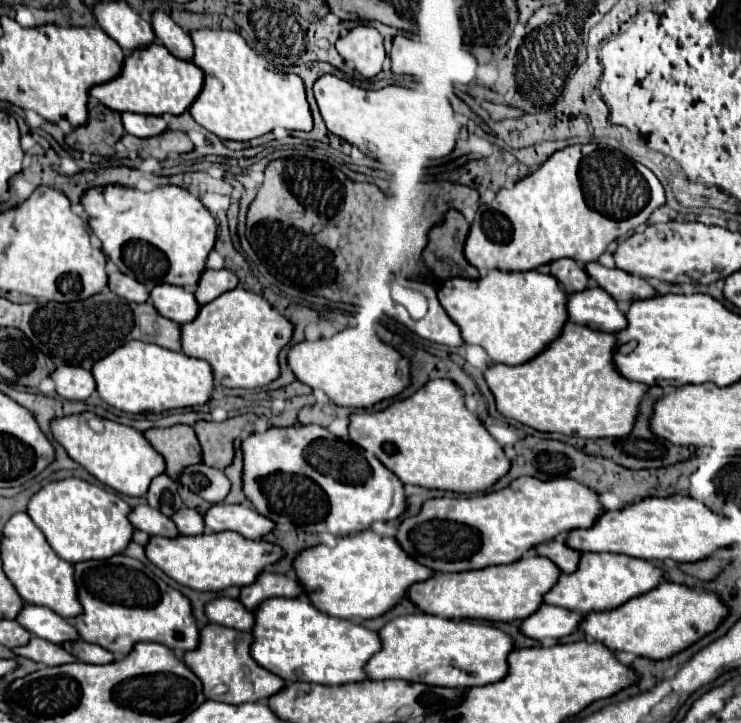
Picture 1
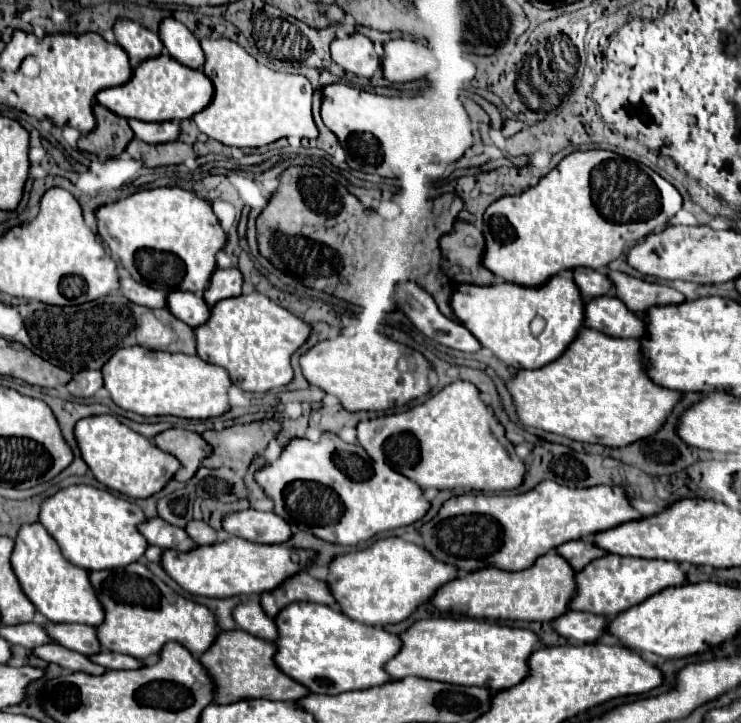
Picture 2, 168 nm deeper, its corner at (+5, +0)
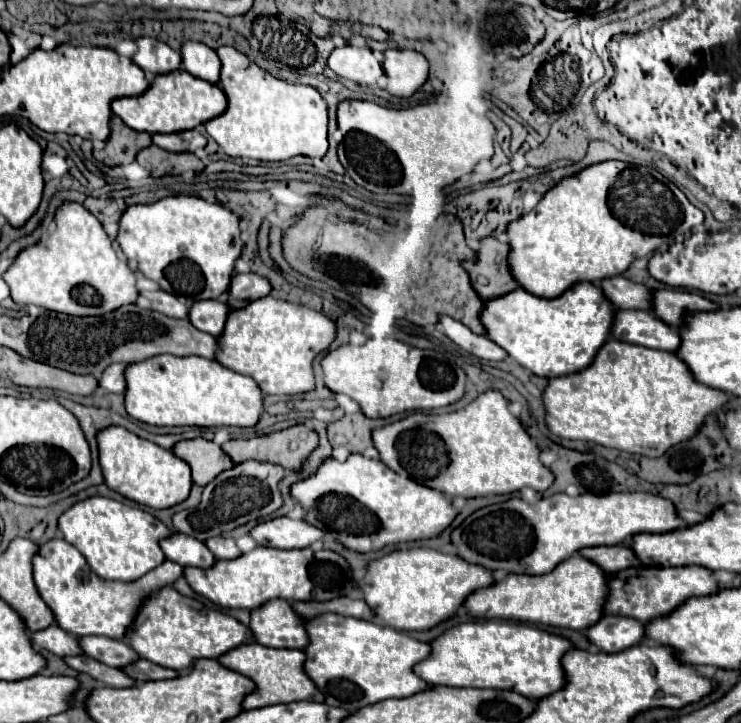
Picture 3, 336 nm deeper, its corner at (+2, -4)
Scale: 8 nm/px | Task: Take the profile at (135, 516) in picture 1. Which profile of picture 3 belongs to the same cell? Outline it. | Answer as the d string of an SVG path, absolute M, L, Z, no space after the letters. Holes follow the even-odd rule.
M171 533L169 537L161 539L161 549L167 559L179 563L181 567L201 567L207 569L215 563L213 553L203 545L203 541L195 537L187 537L185 533Z

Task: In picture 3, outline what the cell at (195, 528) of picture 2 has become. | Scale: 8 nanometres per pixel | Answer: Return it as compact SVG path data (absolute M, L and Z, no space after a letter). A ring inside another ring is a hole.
M209 537L205 541L205 545L211 549L211 553L215 555L215 559L235 559L237 555L241 555L241 551L237 549L235 541L233 539L227 539L227 537Z

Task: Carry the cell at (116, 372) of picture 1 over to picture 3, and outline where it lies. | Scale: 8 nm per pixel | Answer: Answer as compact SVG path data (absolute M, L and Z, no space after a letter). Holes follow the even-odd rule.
M157 355L125 369L125 409L127 413L149 425L167 427L253 427L261 415L263 393L251 377L239 375L217 361L203 357Z

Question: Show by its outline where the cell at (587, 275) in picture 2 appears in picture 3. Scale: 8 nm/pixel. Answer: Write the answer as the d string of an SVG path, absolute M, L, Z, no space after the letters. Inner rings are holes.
M621 275L603 279L601 291L615 309L649 309L651 307L651 289L647 289L645 285L633 283Z

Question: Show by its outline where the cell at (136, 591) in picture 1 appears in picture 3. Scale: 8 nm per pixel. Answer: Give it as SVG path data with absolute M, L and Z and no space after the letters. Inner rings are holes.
M161 587L157 593L151 593L139 607L137 617L129 625L123 641L141 657L161 667L171 667L175 671L189 669L195 659L217 659L229 649L245 643L249 629L235 621L233 617L209 609L203 603L183 597L173 587Z

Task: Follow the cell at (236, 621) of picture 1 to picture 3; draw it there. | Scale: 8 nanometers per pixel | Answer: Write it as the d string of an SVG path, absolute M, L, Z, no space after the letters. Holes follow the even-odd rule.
M273 599L253 609L249 629L255 641L265 647L303 649L307 645L303 621L291 613L291 605L283 599Z

